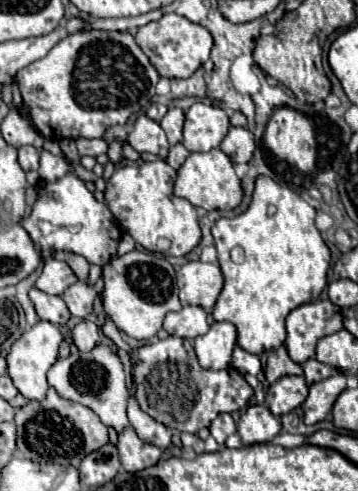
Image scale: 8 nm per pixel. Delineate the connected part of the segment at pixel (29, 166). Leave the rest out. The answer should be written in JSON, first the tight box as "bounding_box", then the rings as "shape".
{"bounding_box":[19,146,39,170],"shape":[[[21,146],[19,148],[19,164],[21,168],[27,170],[37,170],[39,168],[39,152],[33,146]]]}

